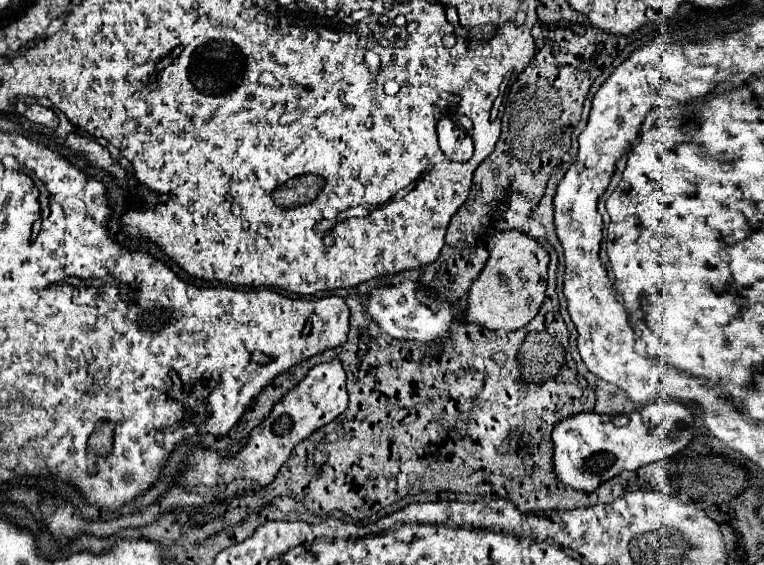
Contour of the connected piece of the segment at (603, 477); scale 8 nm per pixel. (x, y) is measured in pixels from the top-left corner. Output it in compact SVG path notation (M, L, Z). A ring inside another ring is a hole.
M660 400L632 412L622 426L614 422L612 416L596 412L570 416L558 422L552 430L552 462L556 480L576 492L592 494L600 484L618 476L622 470L636 470L686 448L692 438L692 420L692 412L672 400Z

